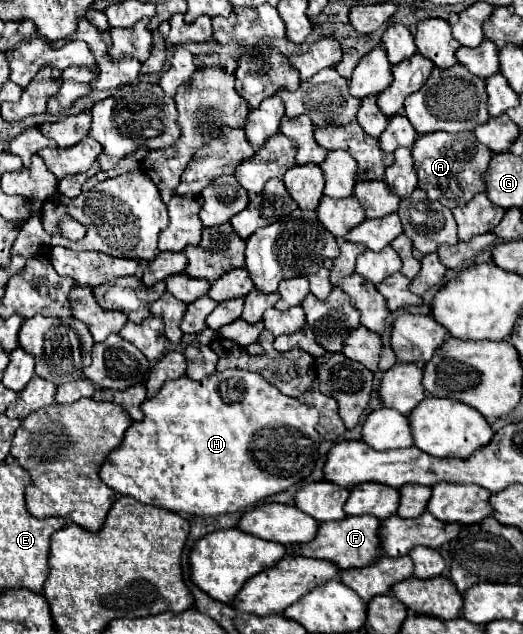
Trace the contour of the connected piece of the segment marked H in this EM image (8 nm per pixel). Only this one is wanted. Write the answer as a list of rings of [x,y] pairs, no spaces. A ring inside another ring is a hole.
[[[223,370],[199,382],[187,376],[169,380],[155,398],[141,404],[141,410],[145,420],[127,428],[121,446],[101,466],[99,478],[117,494],[177,514],[219,516],[251,510],[265,498],[305,480],[319,460],[321,436],[315,430],[319,412],[297,398],[277,392],[255,372]]]

